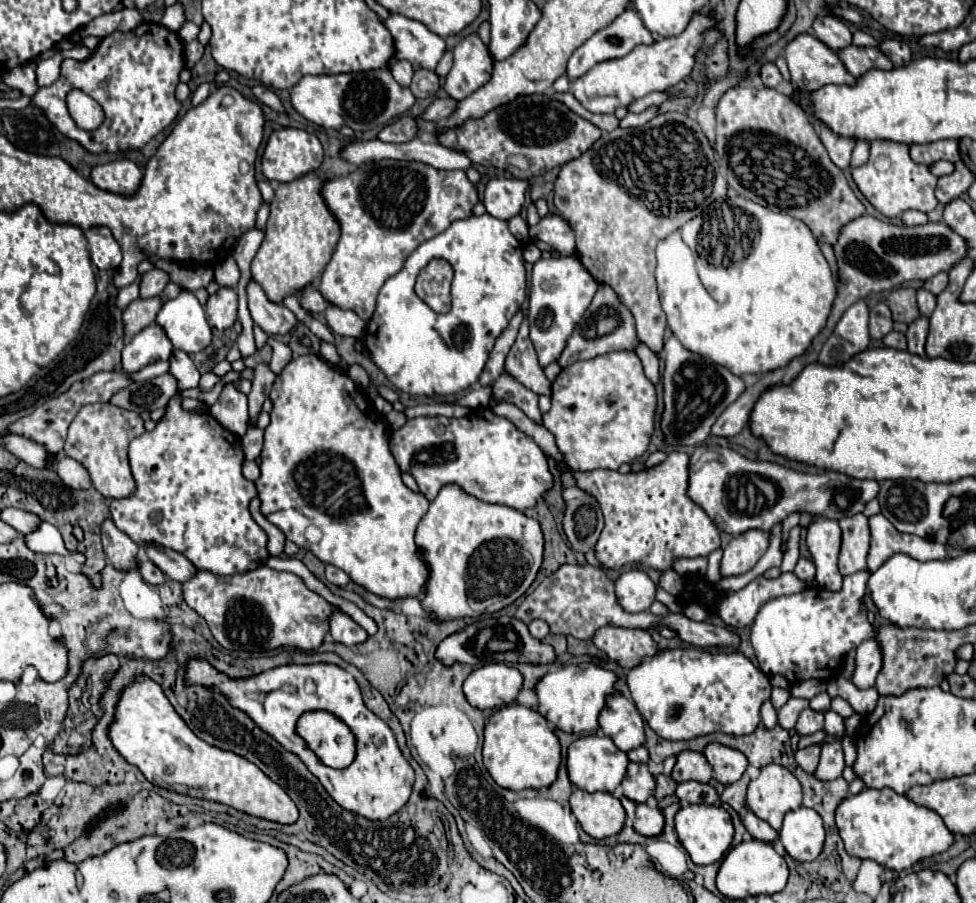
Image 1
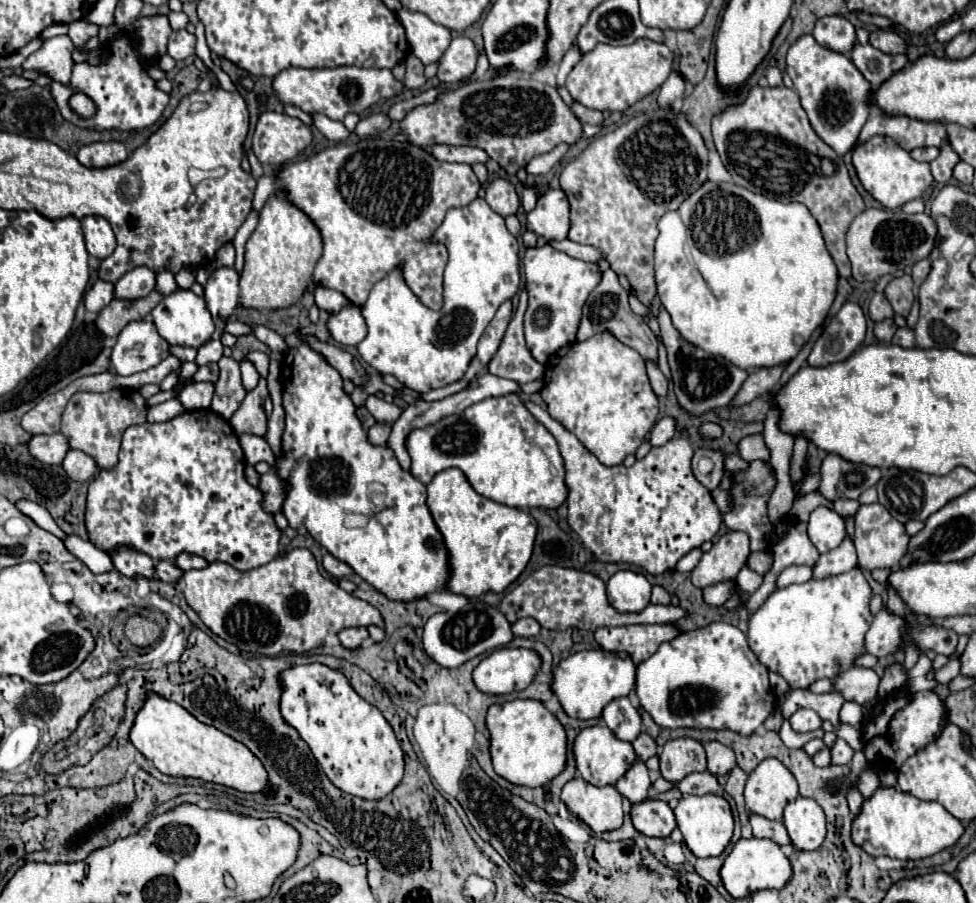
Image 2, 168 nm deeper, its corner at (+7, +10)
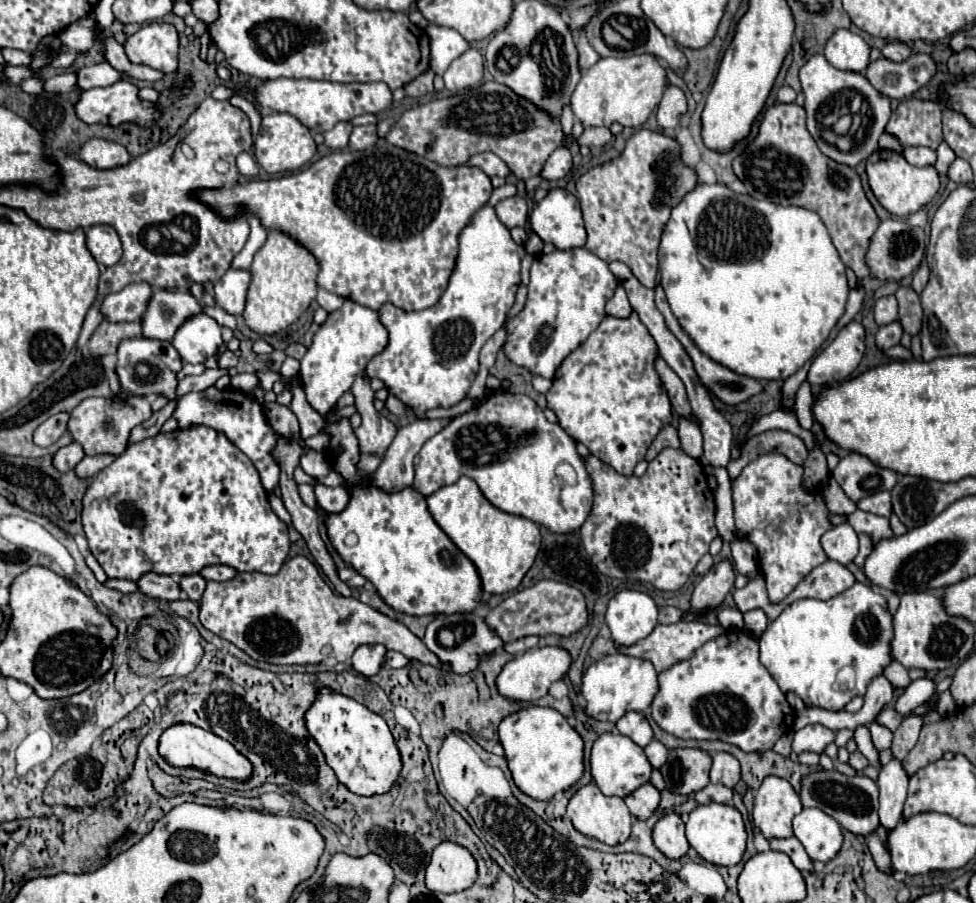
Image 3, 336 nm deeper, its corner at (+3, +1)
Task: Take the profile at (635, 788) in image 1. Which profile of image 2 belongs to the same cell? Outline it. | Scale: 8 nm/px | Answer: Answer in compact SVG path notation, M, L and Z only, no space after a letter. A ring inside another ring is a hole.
M643 760L633 762L629 772L625 772L625 776L621 776L621 780L617 780L617 784L615 784L619 794L623 798L627 798L629 802L643 802L647 798L649 786L651 786L649 770Z

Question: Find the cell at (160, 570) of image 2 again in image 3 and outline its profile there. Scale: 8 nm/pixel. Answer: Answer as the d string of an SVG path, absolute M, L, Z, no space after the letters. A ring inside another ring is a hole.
M185 575L185 577L181 577L181 590L192 601L201 601L205 585L207 585L207 581L201 575Z

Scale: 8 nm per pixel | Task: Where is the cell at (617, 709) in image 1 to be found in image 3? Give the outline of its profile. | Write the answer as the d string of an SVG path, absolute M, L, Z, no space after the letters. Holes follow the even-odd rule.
M637 711L625 713L615 725L617 725L619 733L631 737L639 747L647 747L653 739L653 729L651 729L649 721L645 719L645 715L641 715Z

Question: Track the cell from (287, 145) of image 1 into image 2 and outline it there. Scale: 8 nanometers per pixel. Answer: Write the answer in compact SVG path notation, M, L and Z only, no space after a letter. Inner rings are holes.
M263 112L253 132L253 152L263 166L295 160L311 144L311 128L279 112Z

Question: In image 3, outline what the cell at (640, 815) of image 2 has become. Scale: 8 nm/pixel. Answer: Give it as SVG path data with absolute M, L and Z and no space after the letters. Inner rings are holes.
M669 813L657 821L653 829L653 843L669 859L681 859L687 855L689 843L685 837L685 823L677 813Z

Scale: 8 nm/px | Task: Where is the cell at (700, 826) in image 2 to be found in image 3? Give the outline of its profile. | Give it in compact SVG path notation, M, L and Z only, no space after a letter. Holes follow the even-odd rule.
M709 803L709 805L699 805L689 813L687 821L687 839L689 845L707 861L713 865L737 865L743 859L745 845L747 845L747 831L741 813L723 803Z

